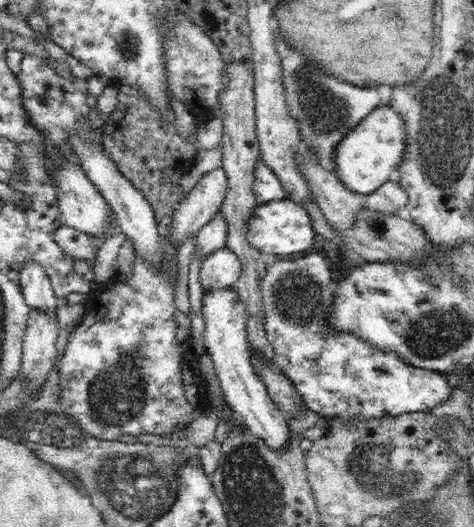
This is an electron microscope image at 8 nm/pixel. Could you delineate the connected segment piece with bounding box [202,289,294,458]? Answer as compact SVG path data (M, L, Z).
M233 289L212 291L204 296L202 311L202 318L205 319L203 337L206 352L214 365L220 391L243 424L247 426L250 435L259 438L271 453L284 458L294 448L293 430L288 417L276 406L264 383L250 367L250 357L246 356L247 334L242 301L238 299Z

